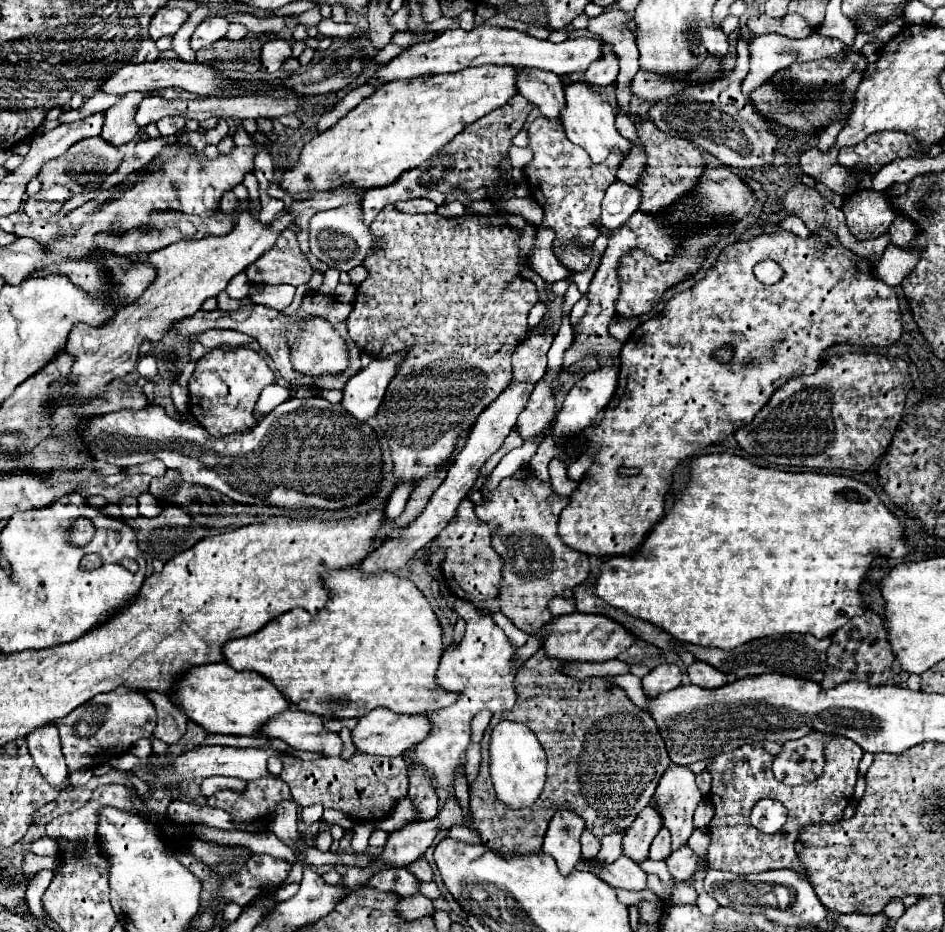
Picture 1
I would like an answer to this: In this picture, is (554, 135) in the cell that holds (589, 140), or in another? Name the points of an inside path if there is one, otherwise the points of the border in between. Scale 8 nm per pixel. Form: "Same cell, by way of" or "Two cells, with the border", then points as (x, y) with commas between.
Two cells, with the border (559, 122), (567, 134), (567, 139), (571, 143), (582, 147), (589, 154), (594, 164), (606, 161), (614, 148), (627, 153)

